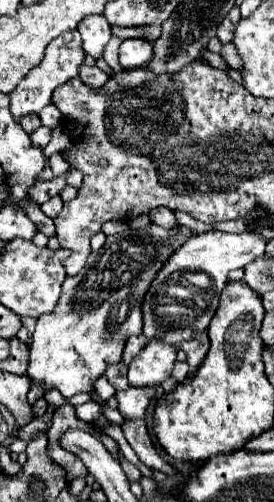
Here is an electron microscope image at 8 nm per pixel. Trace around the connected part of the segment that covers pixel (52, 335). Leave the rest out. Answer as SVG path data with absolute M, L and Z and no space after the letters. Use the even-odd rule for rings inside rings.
M150 224L142 230L108 236L100 252L90 254L82 272L66 276L54 312L38 318L28 364L32 382L42 382L46 390L58 388L64 398L90 392L106 366L122 360L126 338L142 334L140 292L146 294L146 288L150 288L168 256L190 236L196 236L196 232L182 224L176 224L176 228L168 232L164 232L162 226Z

